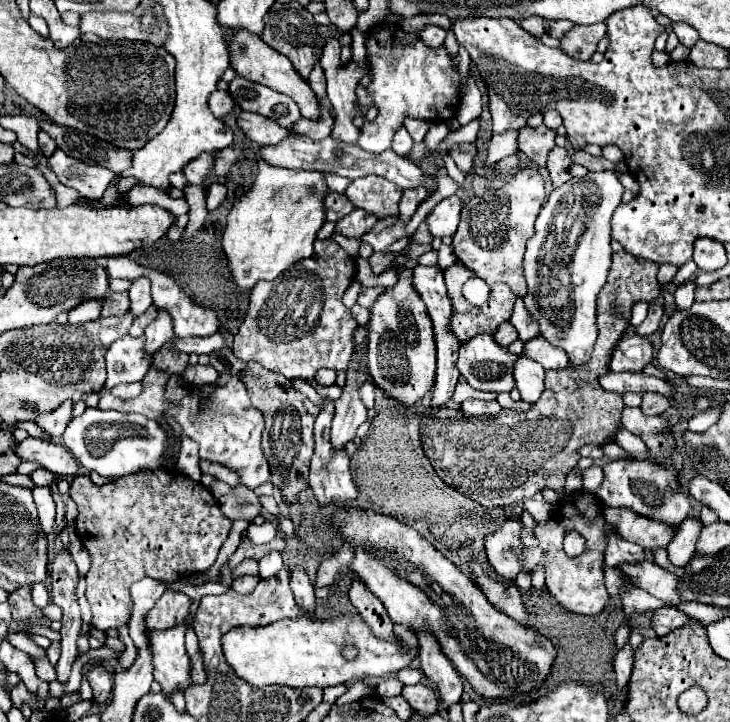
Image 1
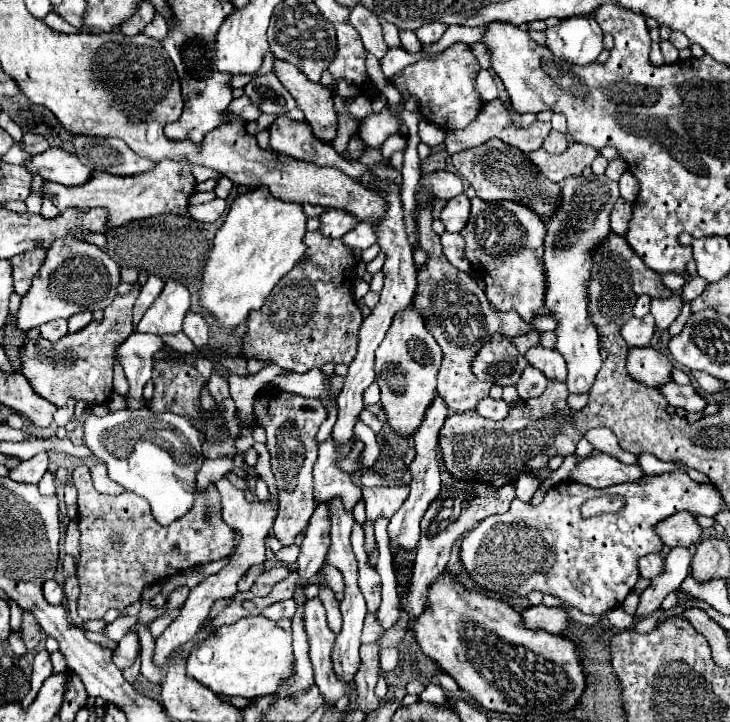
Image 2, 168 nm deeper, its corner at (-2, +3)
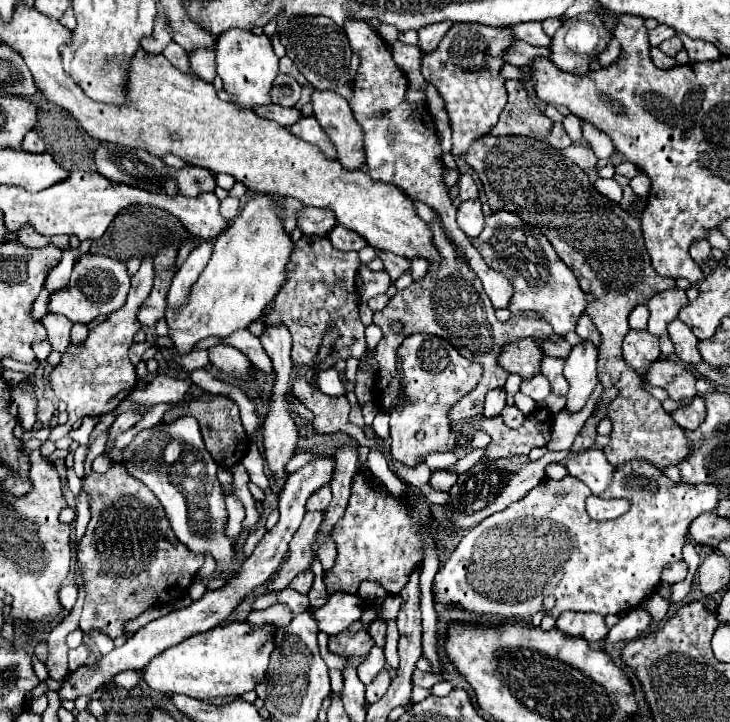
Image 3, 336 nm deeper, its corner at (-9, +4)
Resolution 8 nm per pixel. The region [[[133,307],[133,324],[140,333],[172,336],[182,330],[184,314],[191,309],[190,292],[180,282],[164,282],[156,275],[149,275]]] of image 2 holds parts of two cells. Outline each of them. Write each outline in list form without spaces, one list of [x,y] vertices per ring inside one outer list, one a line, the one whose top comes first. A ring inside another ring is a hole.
[[[149,275],[148,281],[142,287],[133,307],[133,324],[137,324],[142,320],[144,313],[151,307],[154,300],[164,290],[165,282],[160,280],[156,275]]]
[[[165,282],[164,290],[136,324],[140,333],[172,336],[182,330],[184,314],[191,309],[190,292],[180,282]]]

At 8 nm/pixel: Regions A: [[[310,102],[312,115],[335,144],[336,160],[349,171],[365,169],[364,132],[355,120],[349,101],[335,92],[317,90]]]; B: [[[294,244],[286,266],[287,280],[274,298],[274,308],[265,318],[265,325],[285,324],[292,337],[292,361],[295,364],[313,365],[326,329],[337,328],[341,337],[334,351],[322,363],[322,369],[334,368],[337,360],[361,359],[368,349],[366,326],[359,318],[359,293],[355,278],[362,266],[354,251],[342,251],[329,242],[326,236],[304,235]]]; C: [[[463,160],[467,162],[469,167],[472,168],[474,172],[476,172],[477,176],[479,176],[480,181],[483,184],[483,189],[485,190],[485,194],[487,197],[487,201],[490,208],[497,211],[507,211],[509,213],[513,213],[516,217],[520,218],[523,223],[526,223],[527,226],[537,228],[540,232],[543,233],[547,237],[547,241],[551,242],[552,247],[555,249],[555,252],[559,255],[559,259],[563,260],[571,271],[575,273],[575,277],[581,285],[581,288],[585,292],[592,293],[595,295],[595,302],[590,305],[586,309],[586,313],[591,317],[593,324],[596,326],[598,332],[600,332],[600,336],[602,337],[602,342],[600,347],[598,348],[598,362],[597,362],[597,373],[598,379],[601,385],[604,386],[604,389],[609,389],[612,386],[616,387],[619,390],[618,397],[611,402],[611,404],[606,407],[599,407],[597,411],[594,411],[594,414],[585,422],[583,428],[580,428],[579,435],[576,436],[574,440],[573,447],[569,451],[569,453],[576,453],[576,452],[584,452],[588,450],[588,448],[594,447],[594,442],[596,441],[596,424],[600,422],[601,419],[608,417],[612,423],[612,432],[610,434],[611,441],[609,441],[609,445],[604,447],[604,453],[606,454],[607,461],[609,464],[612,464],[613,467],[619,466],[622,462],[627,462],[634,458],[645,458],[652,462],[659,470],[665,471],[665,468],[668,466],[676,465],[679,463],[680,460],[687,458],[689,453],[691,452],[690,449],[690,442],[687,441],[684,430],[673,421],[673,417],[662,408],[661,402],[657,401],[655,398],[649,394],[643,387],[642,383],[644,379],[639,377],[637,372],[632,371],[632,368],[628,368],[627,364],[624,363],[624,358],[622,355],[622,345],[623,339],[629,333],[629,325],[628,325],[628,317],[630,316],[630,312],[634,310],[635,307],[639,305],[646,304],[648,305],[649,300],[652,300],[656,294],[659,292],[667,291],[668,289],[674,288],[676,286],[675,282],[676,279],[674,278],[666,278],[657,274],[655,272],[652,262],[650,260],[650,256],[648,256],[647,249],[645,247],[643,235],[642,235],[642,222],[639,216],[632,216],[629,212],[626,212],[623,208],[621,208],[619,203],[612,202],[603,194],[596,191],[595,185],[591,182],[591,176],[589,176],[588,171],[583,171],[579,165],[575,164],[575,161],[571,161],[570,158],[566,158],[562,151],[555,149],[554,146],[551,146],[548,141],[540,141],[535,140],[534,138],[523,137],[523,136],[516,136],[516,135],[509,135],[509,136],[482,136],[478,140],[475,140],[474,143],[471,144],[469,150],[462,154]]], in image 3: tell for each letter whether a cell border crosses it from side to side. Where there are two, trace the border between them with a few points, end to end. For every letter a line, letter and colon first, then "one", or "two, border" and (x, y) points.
A: one
B: one
C: one

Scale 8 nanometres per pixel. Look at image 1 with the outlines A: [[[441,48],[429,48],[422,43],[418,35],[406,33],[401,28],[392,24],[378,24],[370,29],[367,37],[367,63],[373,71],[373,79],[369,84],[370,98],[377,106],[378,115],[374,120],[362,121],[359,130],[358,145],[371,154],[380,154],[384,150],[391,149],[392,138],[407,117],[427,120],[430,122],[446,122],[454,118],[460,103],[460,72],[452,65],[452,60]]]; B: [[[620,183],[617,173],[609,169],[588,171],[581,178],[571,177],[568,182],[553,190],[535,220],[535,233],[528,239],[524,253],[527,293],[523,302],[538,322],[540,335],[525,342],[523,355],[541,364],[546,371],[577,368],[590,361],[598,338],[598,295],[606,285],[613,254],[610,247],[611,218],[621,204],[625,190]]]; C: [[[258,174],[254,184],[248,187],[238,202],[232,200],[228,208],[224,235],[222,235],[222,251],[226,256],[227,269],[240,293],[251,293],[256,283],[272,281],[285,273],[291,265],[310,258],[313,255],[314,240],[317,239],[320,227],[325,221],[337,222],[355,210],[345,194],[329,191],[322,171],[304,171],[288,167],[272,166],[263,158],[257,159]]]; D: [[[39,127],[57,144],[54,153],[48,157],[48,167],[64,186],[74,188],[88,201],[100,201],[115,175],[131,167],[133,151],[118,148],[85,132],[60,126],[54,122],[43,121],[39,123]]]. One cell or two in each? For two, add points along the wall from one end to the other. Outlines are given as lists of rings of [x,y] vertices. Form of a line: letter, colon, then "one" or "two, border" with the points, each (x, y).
A: one
B: two, border (540, 335), (565, 353), (569, 366)
C: two, border (328, 190), (322, 200), (325, 220)
D: two, border (56, 147), (86, 163), (97, 164), (110, 169), (115, 174)

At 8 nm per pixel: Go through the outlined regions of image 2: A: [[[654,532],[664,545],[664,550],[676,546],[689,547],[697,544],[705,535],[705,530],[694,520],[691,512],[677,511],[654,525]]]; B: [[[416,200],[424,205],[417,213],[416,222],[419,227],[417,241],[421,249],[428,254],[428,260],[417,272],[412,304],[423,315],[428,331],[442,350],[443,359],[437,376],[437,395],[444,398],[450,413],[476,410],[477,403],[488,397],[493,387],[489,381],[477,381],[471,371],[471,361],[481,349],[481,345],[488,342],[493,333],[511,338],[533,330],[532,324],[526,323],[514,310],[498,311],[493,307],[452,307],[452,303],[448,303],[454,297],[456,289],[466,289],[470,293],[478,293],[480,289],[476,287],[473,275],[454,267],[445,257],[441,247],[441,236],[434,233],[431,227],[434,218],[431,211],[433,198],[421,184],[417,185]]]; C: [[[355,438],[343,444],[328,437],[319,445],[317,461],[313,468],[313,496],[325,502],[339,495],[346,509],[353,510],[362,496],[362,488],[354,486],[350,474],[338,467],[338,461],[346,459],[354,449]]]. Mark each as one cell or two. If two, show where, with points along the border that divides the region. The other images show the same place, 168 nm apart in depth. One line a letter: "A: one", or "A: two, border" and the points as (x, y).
A: one
B: one
C: one

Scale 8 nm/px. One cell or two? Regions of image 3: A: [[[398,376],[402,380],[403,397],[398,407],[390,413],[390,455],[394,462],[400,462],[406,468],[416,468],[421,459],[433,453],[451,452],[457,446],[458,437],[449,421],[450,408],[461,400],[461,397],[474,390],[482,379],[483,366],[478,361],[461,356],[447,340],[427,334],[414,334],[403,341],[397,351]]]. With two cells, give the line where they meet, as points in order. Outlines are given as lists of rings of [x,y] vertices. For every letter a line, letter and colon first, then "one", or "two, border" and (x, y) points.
A: one

